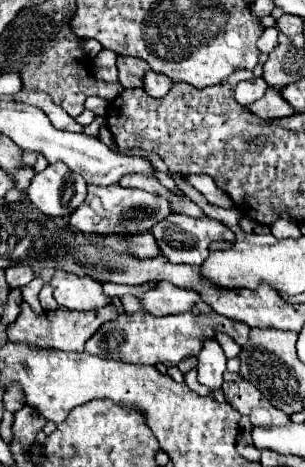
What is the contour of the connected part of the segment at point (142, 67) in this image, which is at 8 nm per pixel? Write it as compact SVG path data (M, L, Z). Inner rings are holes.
M118 56L116 58L116 68L118 68L120 84L124 88L140 88L142 86L142 76L148 70L148 64L140 62L140 58Z

